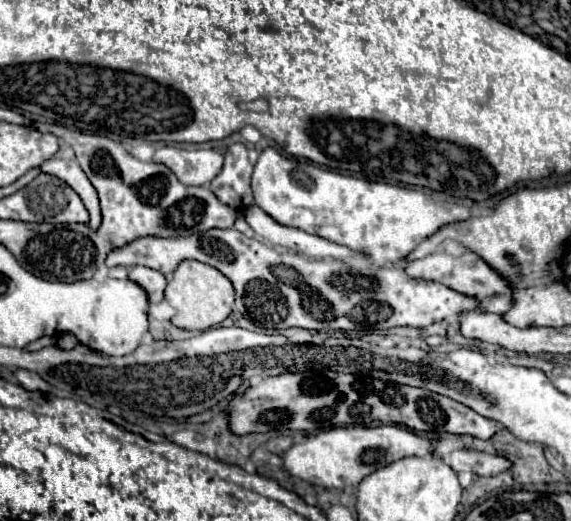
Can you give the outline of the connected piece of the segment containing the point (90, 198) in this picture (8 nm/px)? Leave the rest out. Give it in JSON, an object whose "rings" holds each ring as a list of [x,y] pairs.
{"rings":[[[49,159],[41,165],[43,173],[55,175],[59,179],[63,179],[73,191],[77,191],[77,195],[83,199],[91,221],[89,227],[97,229],[101,225],[101,209],[99,209],[99,199],[97,199],[97,191],[91,185],[91,181],[87,179],[87,175],[83,173],[83,169],[79,167],[77,161],[65,161],[65,159]]]}

